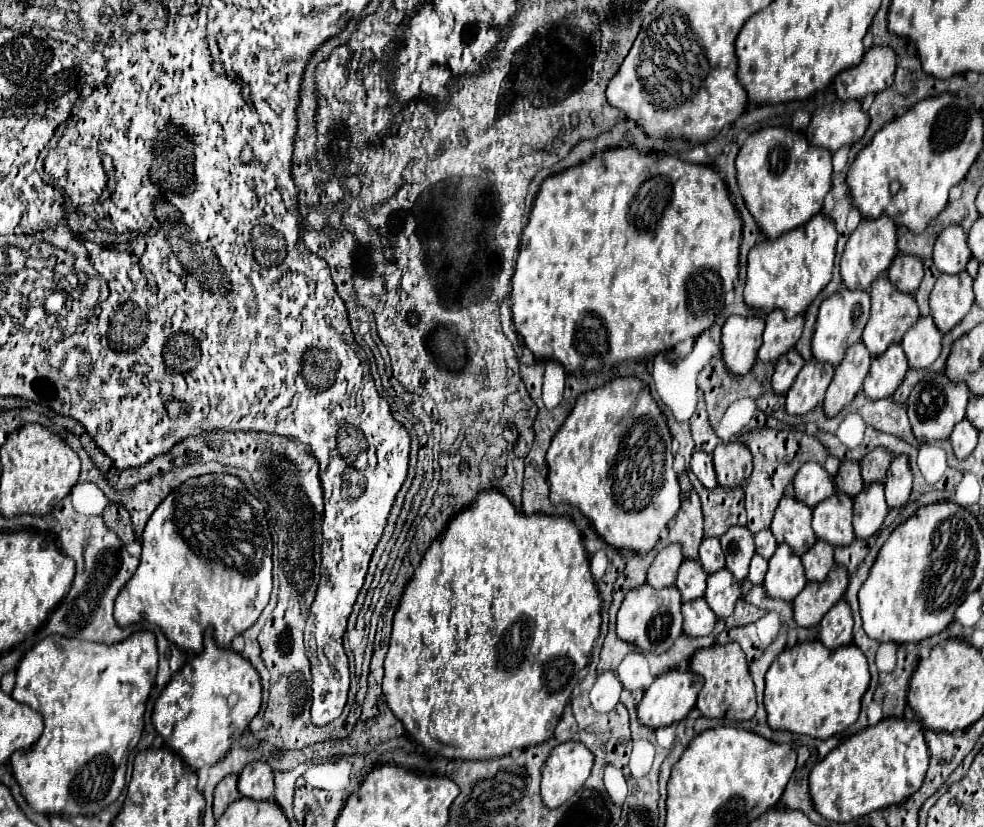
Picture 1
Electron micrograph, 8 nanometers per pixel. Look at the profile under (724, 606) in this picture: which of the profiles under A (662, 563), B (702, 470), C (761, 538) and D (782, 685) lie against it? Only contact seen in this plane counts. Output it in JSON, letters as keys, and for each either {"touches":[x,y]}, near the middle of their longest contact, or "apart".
{"A":"apart","B":"apart","C":"apart","D":"apart"}

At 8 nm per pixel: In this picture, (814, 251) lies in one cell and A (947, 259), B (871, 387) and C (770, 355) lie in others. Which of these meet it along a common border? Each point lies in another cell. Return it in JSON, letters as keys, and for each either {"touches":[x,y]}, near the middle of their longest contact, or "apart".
{"A":"apart","B":"apart","C":{"touches":[784,312]}}

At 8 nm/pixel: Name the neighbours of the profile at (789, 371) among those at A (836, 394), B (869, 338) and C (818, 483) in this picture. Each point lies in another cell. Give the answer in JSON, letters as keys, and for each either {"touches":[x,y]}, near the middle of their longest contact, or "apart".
{"A":"apart","B":"apart","C":"apart"}

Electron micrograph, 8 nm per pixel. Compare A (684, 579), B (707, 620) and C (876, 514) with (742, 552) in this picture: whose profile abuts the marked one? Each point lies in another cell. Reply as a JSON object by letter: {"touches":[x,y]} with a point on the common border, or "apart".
{"A":"apart","B":"apart","C":"apart"}

